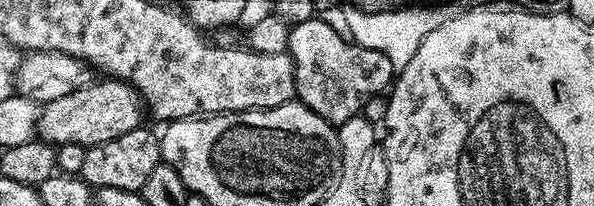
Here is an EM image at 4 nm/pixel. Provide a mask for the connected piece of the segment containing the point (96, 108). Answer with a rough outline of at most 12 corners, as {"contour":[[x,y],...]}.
{"contour":[[127,81],[91,83],[39,108],[36,133],[99,145],[139,128]]}

